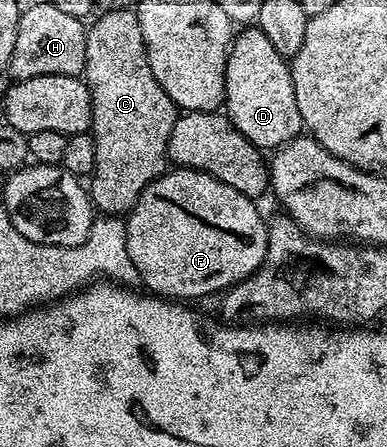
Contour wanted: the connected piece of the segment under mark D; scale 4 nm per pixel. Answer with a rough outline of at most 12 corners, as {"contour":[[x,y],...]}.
{"contour":[[252,25],[228,54],[223,106],[256,147],[301,134],[292,69]]}

